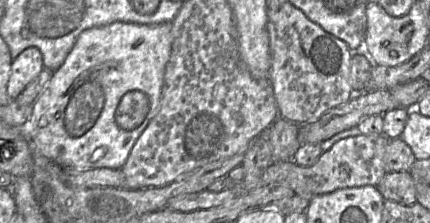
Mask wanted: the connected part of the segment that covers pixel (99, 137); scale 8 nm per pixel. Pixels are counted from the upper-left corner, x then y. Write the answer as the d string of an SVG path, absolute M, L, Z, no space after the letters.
M116 21L105 26L89 28L81 32L63 64L57 70L53 71L49 82L32 104L30 136L38 150L65 169L121 169L126 163L135 142L158 112L164 84L165 68L170 58L171 48L172 22L146 25Z

